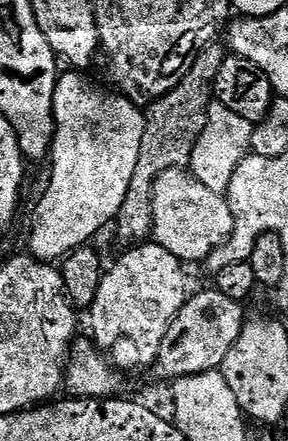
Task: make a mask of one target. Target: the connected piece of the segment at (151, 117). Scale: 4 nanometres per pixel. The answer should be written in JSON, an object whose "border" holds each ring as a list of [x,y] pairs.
{"border":[[[224,41],[212,42],[191,64],[191,72],[159,100],[152,102],[144,111],[145,127],[143,144],[139,144],[139,160],[135,160],[135,176],[131,176],[131,185],[127,187],[127,196],[123,196],[123,208],[119,208],[115,219],[117,234],[125,244],[145,244],[153,233],[153,193],[157,178],[168,170],[179,170],[188,167],[191,152],[207,128],[209,107],[213,105],[213,81],[219,76],[219,68],[227,56]]]}

